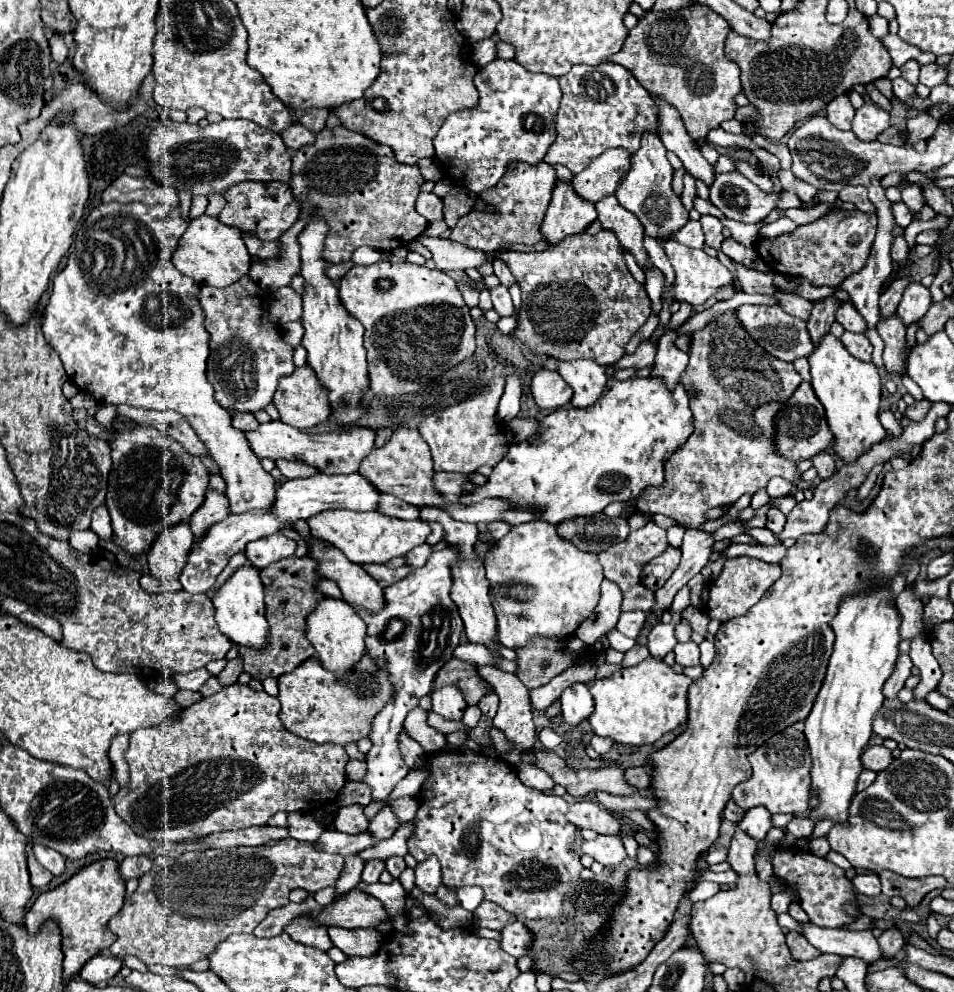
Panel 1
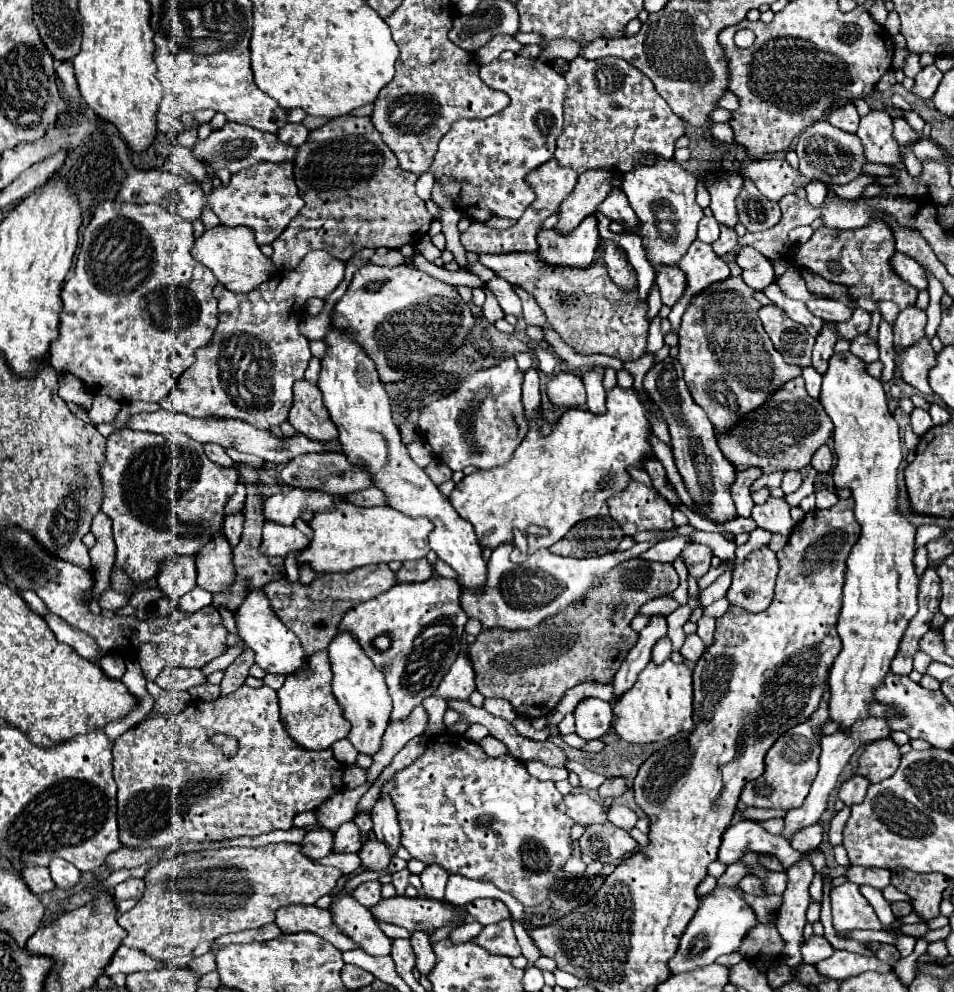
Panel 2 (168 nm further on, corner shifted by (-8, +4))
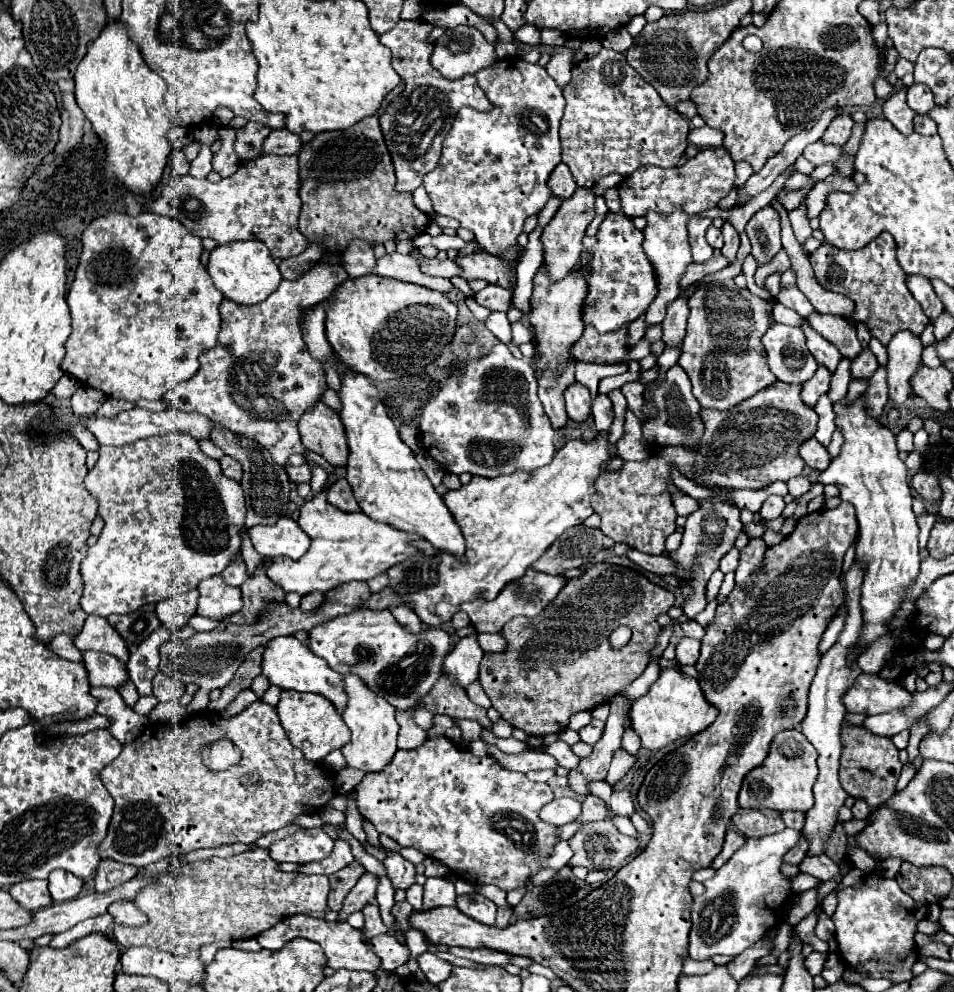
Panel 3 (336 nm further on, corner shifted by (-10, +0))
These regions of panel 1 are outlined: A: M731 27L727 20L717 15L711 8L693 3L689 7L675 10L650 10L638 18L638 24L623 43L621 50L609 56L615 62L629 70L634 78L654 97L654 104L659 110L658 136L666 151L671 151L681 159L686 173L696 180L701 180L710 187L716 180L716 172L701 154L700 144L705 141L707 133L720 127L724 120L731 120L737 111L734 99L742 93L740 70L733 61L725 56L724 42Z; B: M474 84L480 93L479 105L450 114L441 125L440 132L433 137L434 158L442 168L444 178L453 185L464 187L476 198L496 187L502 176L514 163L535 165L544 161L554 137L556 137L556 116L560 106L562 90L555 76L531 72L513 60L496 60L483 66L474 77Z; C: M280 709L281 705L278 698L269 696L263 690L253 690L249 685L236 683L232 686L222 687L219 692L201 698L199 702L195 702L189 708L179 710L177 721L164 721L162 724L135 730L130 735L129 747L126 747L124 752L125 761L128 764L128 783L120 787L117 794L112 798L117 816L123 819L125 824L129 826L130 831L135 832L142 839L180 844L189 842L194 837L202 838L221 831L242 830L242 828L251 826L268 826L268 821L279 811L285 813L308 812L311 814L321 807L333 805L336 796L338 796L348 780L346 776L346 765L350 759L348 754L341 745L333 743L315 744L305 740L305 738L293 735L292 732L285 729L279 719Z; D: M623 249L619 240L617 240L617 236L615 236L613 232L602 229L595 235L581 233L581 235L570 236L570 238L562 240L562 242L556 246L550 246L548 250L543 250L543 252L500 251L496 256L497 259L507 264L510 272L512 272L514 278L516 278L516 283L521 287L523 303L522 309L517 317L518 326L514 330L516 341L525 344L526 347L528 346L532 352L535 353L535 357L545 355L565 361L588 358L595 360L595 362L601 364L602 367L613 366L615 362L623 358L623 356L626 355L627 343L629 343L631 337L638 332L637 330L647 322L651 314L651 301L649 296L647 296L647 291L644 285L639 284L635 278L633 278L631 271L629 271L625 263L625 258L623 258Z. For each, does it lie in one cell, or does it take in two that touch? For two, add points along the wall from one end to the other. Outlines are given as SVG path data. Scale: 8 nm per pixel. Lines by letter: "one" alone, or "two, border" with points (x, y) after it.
A: two, border (654, 97), (658, 96), (671, 105), (679, 116), (684, 129), (700, 143)
B: one
C: one
D: one

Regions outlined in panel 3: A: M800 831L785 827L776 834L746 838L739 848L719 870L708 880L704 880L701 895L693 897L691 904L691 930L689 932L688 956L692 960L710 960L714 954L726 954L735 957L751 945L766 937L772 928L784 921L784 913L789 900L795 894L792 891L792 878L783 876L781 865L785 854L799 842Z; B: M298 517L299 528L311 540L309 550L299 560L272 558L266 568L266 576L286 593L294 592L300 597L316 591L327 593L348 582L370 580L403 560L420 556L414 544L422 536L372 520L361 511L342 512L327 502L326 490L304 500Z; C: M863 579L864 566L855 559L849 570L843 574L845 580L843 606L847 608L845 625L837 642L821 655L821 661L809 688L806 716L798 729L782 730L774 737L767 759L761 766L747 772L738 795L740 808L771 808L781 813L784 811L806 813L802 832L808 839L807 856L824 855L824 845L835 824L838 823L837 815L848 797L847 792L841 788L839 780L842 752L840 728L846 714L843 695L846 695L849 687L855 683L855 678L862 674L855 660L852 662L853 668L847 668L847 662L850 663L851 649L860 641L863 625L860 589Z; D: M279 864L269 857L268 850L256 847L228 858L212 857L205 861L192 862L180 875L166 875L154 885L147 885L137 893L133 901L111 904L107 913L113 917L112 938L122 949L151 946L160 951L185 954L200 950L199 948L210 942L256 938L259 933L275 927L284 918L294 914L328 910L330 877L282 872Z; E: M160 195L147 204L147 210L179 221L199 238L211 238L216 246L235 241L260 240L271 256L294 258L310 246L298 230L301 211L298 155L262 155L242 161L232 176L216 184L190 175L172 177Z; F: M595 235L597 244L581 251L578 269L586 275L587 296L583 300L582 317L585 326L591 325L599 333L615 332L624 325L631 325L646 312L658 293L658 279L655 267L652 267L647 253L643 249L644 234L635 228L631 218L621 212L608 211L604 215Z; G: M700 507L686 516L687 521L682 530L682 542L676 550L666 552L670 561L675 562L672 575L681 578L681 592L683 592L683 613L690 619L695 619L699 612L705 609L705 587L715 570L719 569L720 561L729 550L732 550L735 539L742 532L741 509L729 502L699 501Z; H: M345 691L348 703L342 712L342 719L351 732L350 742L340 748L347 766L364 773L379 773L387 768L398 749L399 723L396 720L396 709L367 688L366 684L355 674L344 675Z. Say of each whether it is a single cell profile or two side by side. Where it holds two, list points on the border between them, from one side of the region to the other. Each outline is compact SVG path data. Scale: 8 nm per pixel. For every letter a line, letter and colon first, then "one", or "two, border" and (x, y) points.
A: one
B: one
C: two, border (798, 728), (817, 753), (818, 773), (811, 789), (813, 803), (806, 813)
D: two, border (133, 901), (132, 903), (147, 918), (143, 925), (114, 925)
E: one
F: one
G: one
H: one

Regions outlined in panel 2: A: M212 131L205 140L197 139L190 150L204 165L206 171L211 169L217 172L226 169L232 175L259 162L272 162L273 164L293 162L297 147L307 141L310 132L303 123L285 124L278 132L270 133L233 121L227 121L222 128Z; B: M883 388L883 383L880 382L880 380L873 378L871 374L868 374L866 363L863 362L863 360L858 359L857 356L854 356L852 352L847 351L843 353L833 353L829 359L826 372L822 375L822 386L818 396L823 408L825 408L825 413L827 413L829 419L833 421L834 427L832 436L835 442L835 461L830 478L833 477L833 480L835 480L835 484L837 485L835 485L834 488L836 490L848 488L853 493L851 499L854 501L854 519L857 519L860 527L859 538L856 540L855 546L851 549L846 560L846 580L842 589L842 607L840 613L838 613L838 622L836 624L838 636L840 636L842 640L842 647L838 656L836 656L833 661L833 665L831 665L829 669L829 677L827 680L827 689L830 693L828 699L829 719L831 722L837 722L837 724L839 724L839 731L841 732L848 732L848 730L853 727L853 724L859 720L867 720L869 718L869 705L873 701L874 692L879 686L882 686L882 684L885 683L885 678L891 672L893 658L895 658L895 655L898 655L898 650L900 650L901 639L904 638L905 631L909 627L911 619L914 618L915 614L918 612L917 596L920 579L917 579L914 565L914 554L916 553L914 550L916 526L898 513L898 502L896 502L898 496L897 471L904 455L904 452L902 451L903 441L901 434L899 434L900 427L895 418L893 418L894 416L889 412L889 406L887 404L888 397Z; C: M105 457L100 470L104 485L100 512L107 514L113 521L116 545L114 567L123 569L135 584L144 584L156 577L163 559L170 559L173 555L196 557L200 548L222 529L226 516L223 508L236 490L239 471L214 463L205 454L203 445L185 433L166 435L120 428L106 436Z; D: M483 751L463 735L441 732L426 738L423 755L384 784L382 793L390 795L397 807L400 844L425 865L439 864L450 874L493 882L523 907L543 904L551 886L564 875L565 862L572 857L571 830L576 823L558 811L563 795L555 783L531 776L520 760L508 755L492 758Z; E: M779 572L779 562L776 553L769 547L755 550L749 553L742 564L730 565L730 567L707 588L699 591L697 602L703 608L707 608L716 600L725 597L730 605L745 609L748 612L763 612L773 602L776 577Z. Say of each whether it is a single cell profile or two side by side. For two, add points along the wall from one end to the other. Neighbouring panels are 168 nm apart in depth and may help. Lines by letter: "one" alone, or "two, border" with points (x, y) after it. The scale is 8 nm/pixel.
A: two, border (276, 133), (276, 136), (282, 142), (296, 148)
B: one
C: one
D: one
E: two, border (733, 566), (730, 585), (726, 590), (725, 596)

